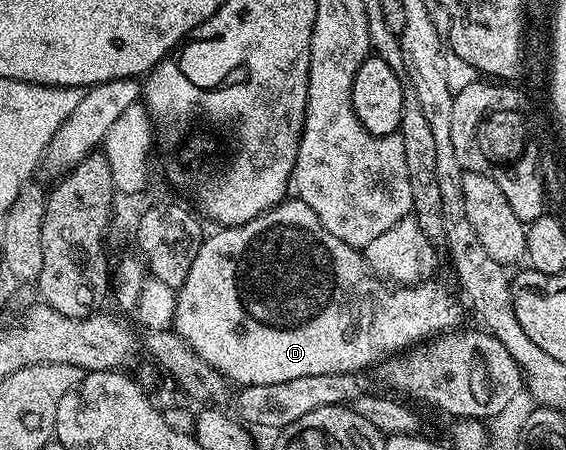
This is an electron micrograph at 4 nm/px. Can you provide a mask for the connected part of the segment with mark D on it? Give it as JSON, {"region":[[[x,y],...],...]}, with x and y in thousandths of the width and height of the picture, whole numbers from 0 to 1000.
{"region":[[[505,440],[491,460],[481,460],[458,482],[436,491],[420,504],[390,504],[376,524],[357,529],[355,551],[345,571],[345,589],[337,589],[337,607],[330,607],[330,624],[311,649],[313,691],[306,700],[304,733],[320,747],[323,758],[343,778],[371,816],[382,820],[406,853],[422,851],[428,862],[440,858],[484,856],[495,849],[519,844],[521,838],[562,836],[565,831],[620,831],[624,827],[650,827],[650,816],[671,809],[682,793],[693,793],[710,780],[719,780],[739,762],[765,751],[769,744],[813,729],[814,682],[793,658],[786,638],[777,638],[772,624],[733,629],[726,638],[689,633],[666,618],[663,604],[645,587],[645,569],[636,556],[578,518],[571,509],[571,491],[557,482],[534,442]]]}

